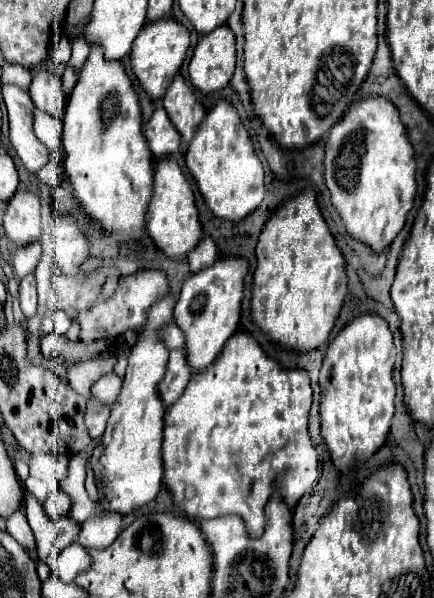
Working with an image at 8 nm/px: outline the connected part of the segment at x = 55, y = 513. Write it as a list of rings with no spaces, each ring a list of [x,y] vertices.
[[[58,488],[58,490],[54,490],[54,492],[46,498],[46,502],[44,502],[42,506],[44,506],[48,518],[50,518],[50,520],[56,520],[56,518],[66,518],[66,516],[68,516],[70,504],[72,504],[72,502],[70,502],[68,494]]]

